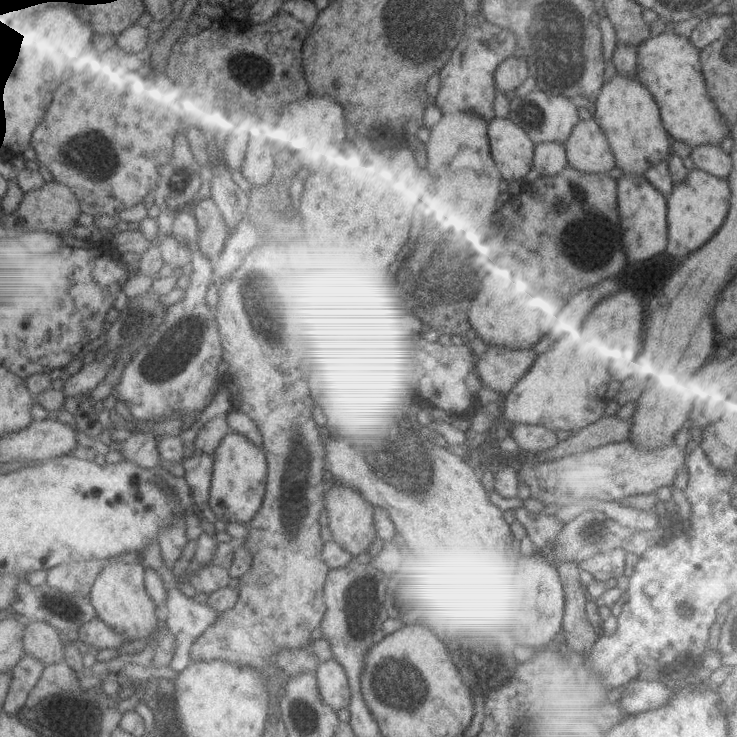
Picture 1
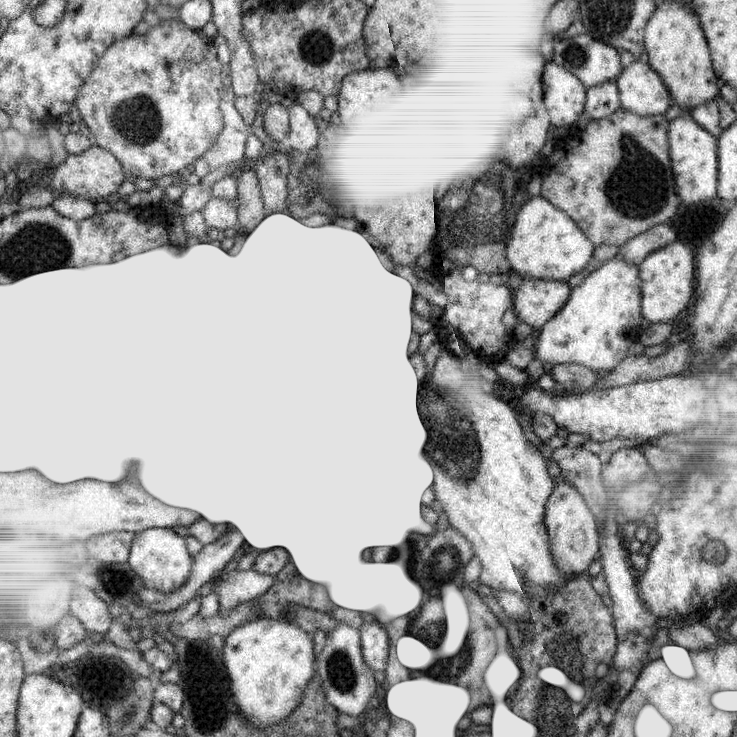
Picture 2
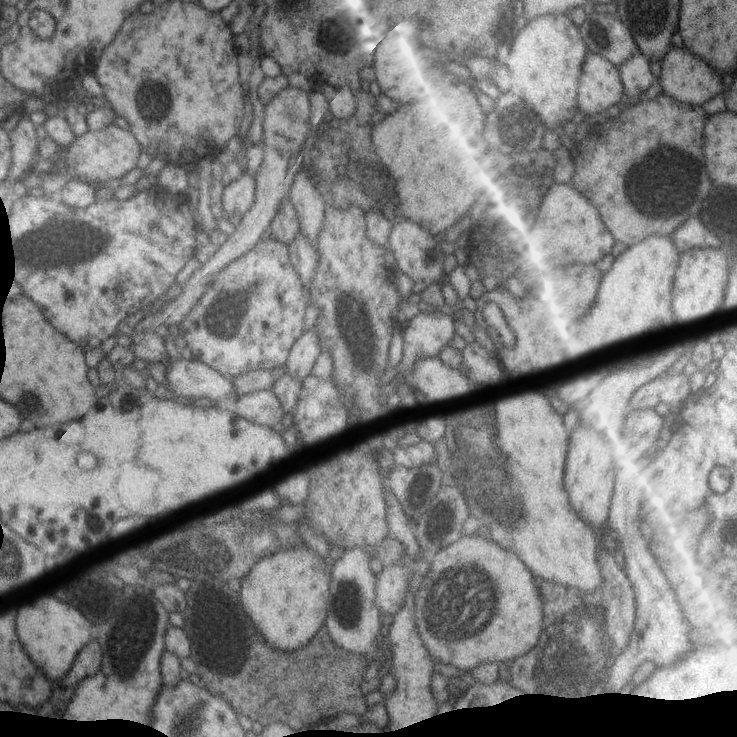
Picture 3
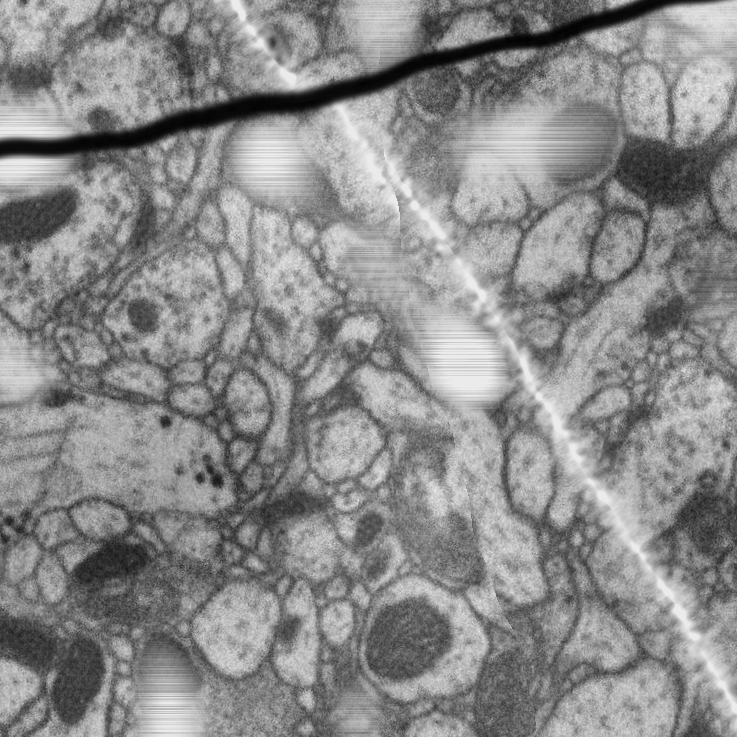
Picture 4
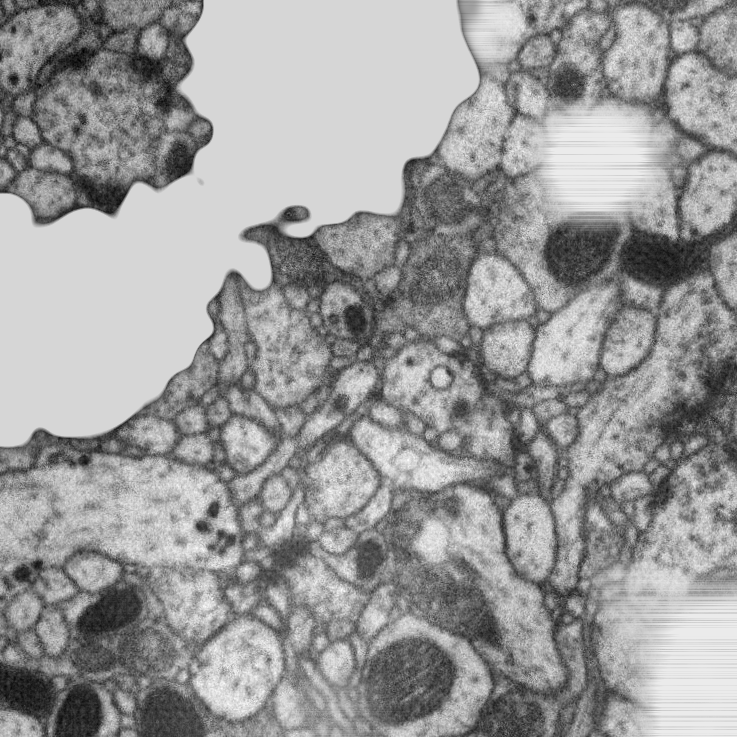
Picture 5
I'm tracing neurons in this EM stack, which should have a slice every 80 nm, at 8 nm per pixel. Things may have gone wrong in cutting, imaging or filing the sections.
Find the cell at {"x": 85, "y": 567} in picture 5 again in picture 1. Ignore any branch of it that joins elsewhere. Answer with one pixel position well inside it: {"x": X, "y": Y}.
{"x": 118, "y": 598}

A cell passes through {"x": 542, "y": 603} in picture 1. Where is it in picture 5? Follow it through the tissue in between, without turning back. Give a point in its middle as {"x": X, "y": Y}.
{"x": 528, "y": 522}

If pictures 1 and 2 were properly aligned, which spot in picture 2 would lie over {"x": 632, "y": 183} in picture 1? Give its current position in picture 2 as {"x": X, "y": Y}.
{"x": 682, "y": 129}

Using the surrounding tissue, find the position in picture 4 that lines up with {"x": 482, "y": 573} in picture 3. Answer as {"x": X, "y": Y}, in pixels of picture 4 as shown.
{"x": 425, "y": 611}

